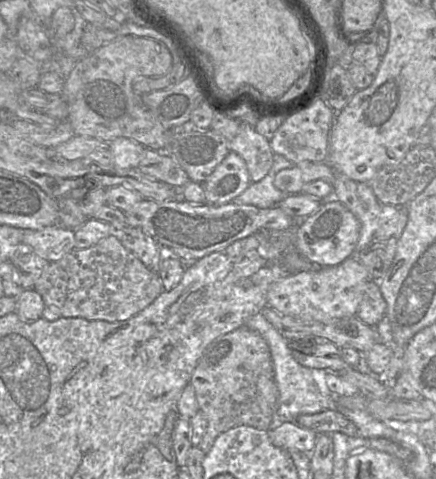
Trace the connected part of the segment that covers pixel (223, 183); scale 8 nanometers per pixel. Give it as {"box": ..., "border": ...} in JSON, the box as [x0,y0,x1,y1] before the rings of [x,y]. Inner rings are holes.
{"box":[202,151,251,206],"border":[[[230,151],[202,183],[205,203],[221,206],[232,202],[250,184],[251,179],[244,159]]]}

